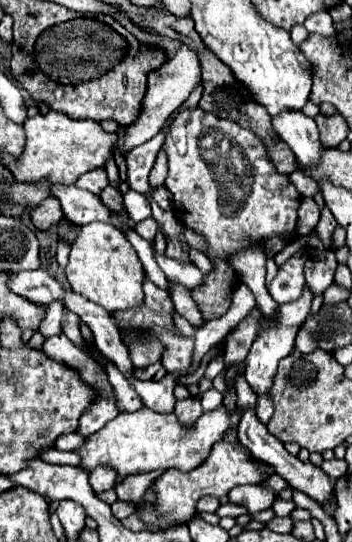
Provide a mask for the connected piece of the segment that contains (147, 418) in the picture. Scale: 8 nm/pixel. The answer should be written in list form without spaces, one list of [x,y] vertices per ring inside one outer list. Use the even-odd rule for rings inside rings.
[[[221,406],[213,412],[203,414],[193,424],[193,428],[185,428],[177,422],[177,416],[173,412],[169,416],[159,416],[157,412],[151,412],[149,408],[141,408],[131,414],[129,412],[119,414],[99,432],[85,438],[83,446],[75,452],[81,456],[83,470],[93,472],[99,466],[109,466],[117,470],[121,478],[139,474],[139,472],[153,472],[153,470],[167,470],[167,468],[189,472],[205,460],[205,456],[211,450],[211,444],[219,442],[229,428],[237,426],[239,416],[241,416],[239,410],[229,414],[225,406]]]

